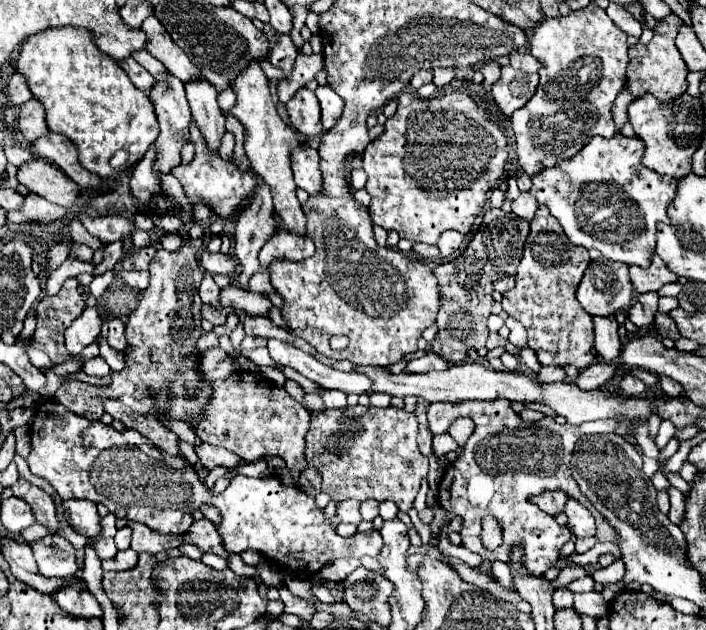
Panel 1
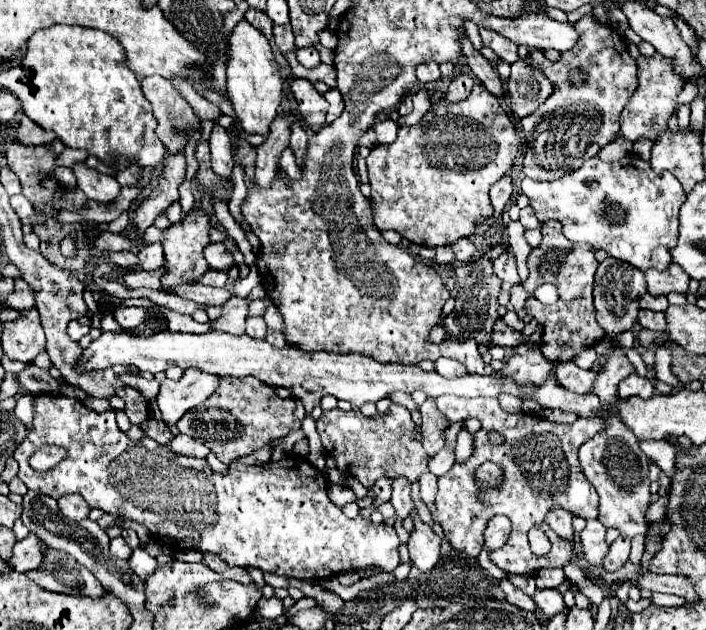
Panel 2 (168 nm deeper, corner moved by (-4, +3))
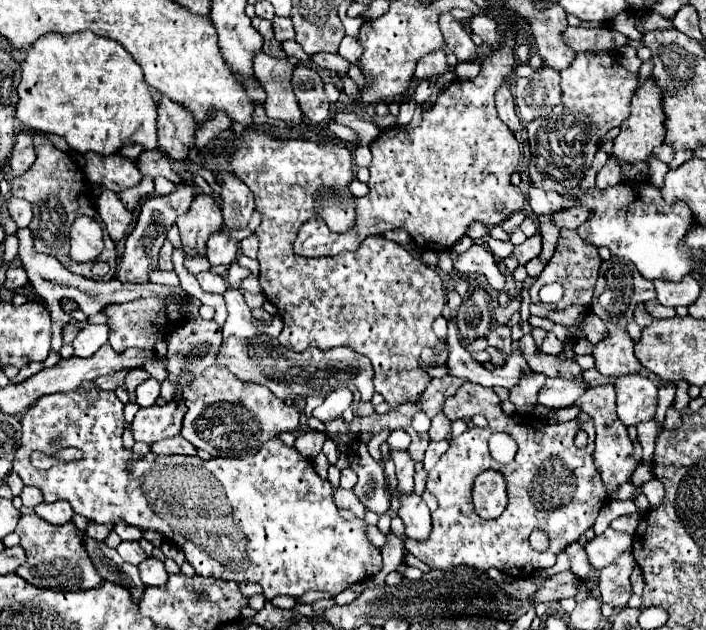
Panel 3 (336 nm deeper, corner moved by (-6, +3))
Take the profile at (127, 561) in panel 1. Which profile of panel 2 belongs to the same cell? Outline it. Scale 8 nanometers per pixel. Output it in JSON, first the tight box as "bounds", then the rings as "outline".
{"bounds":[128,547,158,579],"outline":[[[136,547],[136,549],[132,551],[132,555],[130,555],[130,559],[128,559],[128,565],[130,565],[130,569],[132,569],[140,579],[146,579],[148,575],[152,575],[154,569],[158,567],[156,559],[150,557],[148,551],[142,549],[142,547]]]}

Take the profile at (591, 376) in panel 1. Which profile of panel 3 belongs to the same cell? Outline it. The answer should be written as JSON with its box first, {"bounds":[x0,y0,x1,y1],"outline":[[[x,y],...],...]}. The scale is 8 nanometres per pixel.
{"bounds":[536,377,584,409],"outline":[[[554,377],[554,379],[546,379],[542,389],[538,391],[536,405],[544,405],[544,407],[552,407],[552,409],[570,407],[576,403],[576,399],[580,395],[584,395],[582,383]]]}

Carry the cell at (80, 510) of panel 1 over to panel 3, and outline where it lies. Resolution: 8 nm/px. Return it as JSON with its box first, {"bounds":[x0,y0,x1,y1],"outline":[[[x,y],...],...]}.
{"bounds":[34,501,74,525],"outline":[[[66,501],[40,503],[40,505],[34,507],[34,511],[36,511],[36,515],[38,515],[40,519],[44,519],[44,521],[50,523],[50,525],[64,525],[64,523],[68,523],[68,521],[72,519],[72,515],[74,515],[70,503],[66,503]]]}

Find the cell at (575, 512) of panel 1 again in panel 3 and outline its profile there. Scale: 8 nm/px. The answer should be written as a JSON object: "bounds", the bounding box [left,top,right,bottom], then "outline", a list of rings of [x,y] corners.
{"bounds":[586,529,632,569],"outline":[[[606,529],[602,535],[586,543],[586,553],[590,559],[590,565],[594,569],[602,569],[606,565],[612,565],[618,555],[628,551],[632,547],[632,535],[630,533],[618,533],[612,529]]]}

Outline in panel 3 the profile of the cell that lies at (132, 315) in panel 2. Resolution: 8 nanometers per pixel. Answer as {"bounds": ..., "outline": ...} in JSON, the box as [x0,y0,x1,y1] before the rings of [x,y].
{"bounds":[74,325,108,357],"outline":[[[90,325],[84,331],[80,331],[74,339],[76,355],[88,357],[94,351],[98,351],[106,341],[108,341],[108,325]]]}

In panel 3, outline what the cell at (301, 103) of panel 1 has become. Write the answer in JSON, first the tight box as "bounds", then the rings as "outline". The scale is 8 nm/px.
{"bounds":[292,65,330,123],"outline":[[[298,65],[292,75],[292,87],[304,117],[312,123],[320,123],[330,117],[330,101],[324,95],[324,83],[312,67]]]}

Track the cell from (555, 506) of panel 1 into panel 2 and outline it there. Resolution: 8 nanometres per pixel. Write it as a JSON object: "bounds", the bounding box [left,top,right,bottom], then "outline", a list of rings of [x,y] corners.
{"bounds":[546,507,574,539],"outline":[[[554,507],[554,511],[550,511],[546,515],[546,523],[562,537],[566,539],[574,539],[574,529],[572,529],[572,515],[562,509],[562,507]]]}

